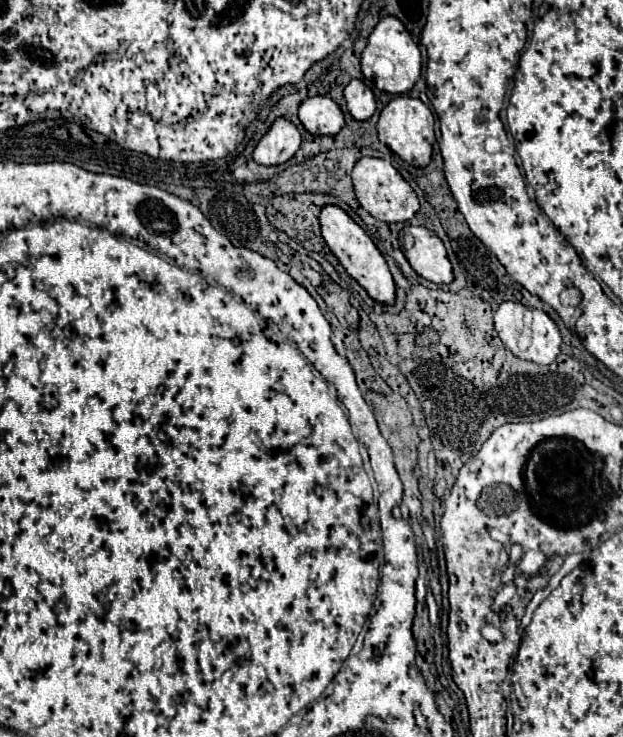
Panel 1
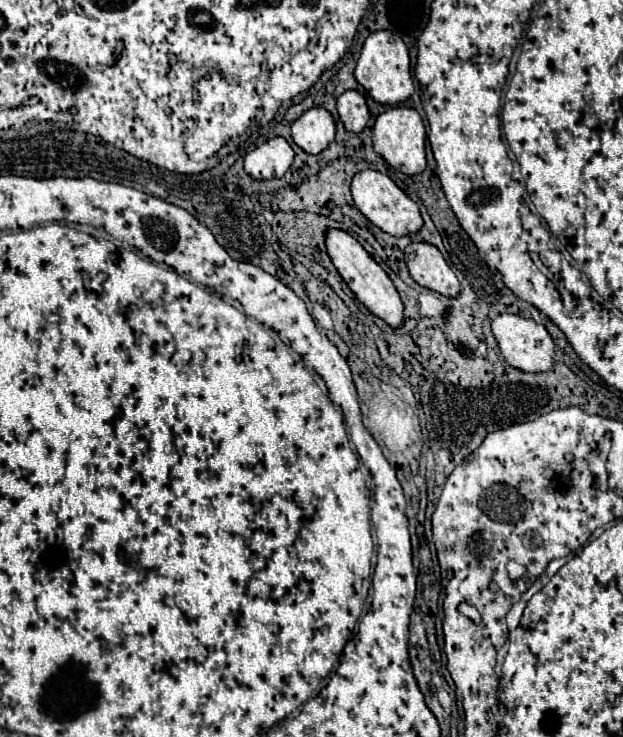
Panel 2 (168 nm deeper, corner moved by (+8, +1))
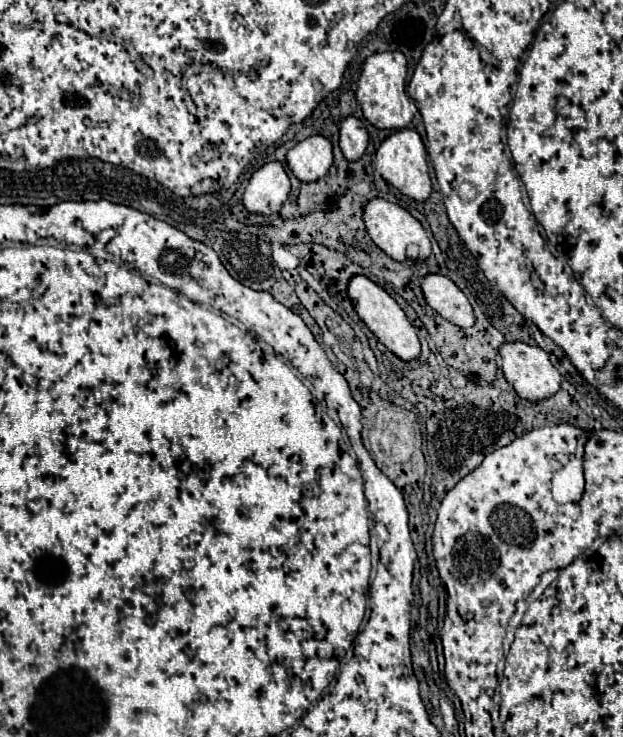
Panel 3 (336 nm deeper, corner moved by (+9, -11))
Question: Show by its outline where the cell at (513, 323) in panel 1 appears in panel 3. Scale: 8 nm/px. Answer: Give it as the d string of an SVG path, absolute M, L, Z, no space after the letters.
M506 342L500 348L500 358L502 358L502 372L506 380L512 384L516 394L524 400L538 402L538 400L550 398L562 386L562 374L552 366L548 354L538 346L528 346L524 342Z

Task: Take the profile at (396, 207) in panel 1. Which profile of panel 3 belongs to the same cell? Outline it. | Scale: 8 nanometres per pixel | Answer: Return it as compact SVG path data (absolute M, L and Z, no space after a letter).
M374 198L366 204L364 208L364 222L366 222L366 230L370 234L370 238L374 240L374 244L384 250L392 260L396 262L404 262L408 260L408 248L414 244L418 248L418 258L416 260L428 260L428 256L432 254L432 248L430 248L430 240L428 240L428 234L426 230L422 228L422 224L410 214L406 212L402 206L398 204L392 204L392 202L386 202L386 200L380 200L380 198Z

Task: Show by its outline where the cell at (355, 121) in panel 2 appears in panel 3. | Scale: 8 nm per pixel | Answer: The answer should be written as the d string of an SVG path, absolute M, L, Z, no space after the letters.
M348 116L346 120L342 120L342 124L340 124L340 150L342 150L344 158L348 162L360 160L366 152L366 146L368 146L368 132L366 132L364 124L354 116Z

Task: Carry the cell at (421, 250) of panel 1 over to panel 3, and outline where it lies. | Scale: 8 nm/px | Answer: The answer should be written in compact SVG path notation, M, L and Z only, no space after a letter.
M428 274L422 280L422 292L428 306L432 306L448 322L460 328L474 326L476 318L468 298L450 278L442 274Z

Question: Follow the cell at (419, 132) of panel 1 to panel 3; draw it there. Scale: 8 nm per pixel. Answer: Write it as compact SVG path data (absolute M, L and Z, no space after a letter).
M404 128L404 130L396 130L392 136L388 136L376 150L374 166L380 172L380 176L390 186L398 188L404 196L414 198L418 202L426 202L430 198L432 182L430 182L430 170L428 170L428 154L426 154L426 148L424 148L418 132Z

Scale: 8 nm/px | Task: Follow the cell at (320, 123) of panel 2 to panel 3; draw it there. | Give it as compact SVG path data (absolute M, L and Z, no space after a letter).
M310 136L286 154L288 168L302 182L318 182L332 166L332 144L324 136Z

